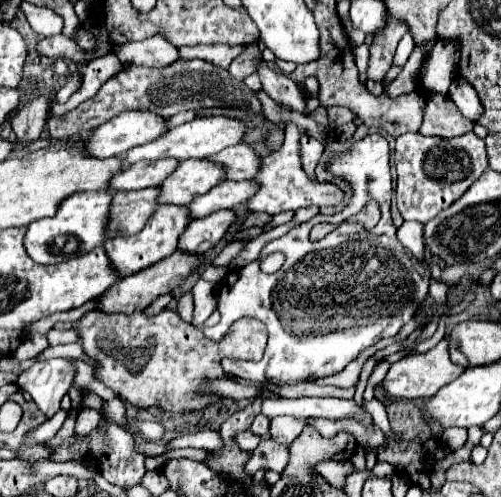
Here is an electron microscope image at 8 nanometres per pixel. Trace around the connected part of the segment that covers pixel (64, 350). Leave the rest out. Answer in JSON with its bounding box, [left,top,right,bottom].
[35,343,89,363]

